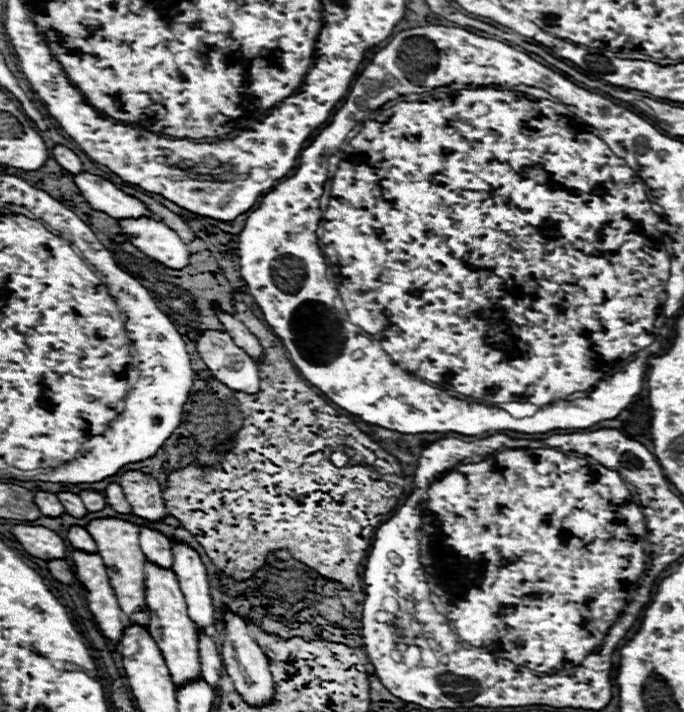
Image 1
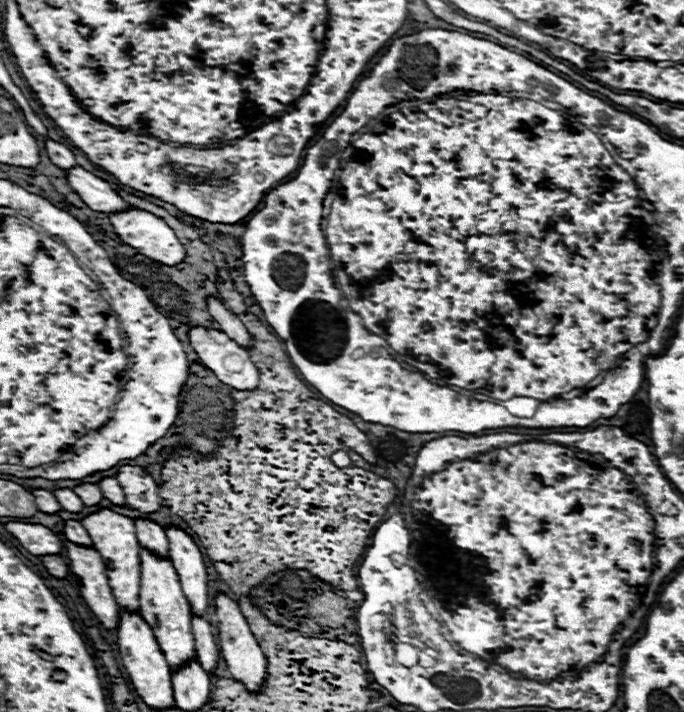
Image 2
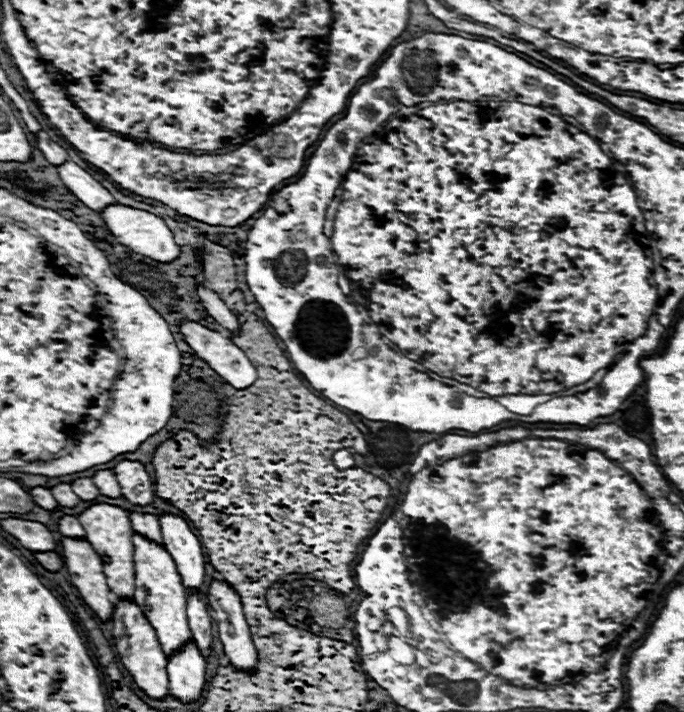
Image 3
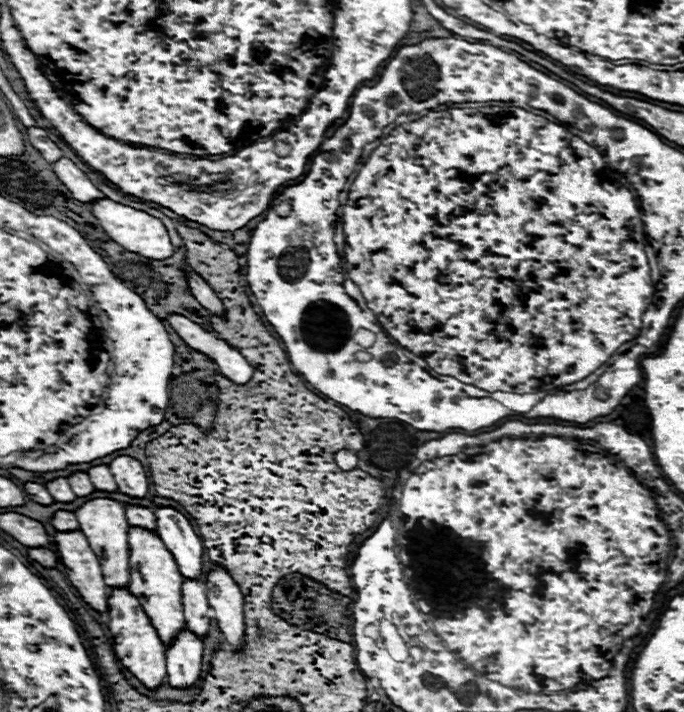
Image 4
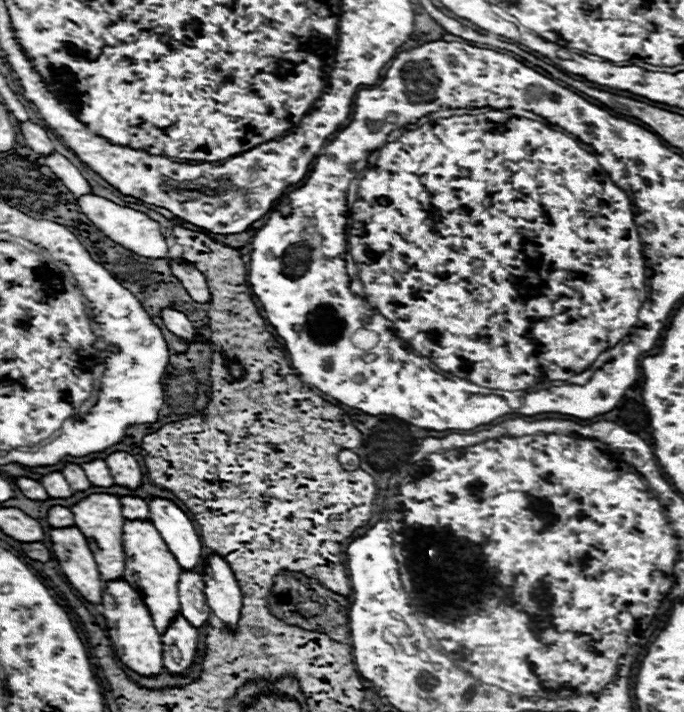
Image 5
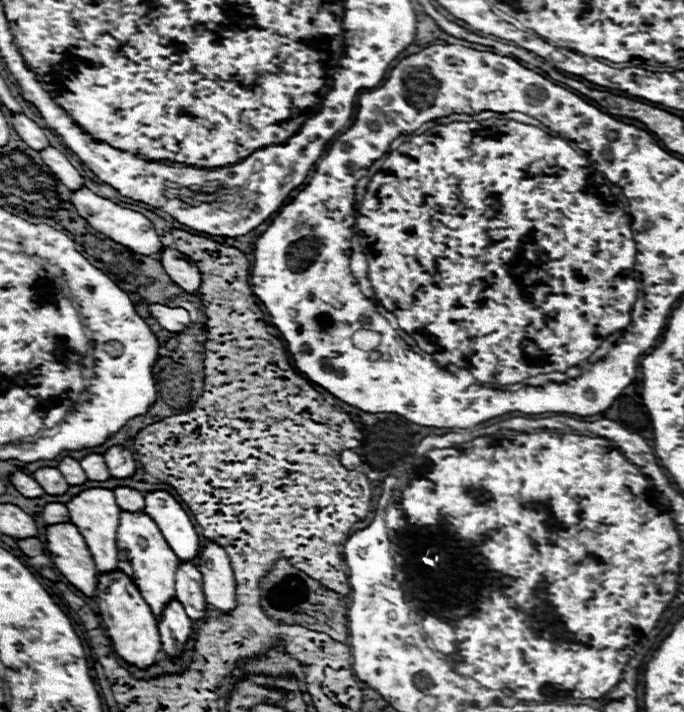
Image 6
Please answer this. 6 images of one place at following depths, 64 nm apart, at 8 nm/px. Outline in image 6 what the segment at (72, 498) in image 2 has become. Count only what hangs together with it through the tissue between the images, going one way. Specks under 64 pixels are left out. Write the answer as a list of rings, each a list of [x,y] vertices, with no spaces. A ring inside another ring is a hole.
[[[38,468],[32,472],[32,478],[38,480],[48,494],[64,494],[68,490],[68,482],[58,472],[58,468]]]

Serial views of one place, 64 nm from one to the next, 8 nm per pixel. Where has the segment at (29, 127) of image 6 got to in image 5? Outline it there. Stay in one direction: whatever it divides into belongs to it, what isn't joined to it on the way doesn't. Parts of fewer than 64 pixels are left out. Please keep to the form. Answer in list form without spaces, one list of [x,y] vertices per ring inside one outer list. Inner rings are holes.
[[[18,122],[18,132],[24,136],[26,144],[38,154],[46,156],[54,150],[54,146],[52,146],[52,142],[46,136],[46,130],[42,126],[38,126],[34,122]]]

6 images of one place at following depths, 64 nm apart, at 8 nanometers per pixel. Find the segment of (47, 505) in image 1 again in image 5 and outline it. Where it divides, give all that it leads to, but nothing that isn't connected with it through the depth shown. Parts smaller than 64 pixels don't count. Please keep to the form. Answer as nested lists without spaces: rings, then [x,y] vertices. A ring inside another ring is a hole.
[[[18,476],[16,478],[16,488],[30,500],[46,500],[50,498],[44,490],[44,486],[32,478],[26,478],[26,476]]]

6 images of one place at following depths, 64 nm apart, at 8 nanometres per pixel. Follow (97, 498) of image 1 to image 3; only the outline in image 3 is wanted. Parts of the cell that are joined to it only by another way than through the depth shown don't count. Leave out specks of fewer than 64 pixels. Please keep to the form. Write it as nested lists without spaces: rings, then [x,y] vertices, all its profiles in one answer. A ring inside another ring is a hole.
[[[76,478],[74,482],[72,482],[72,490],[74,490],[74,494],[78,494],[78,498],[82,498],[82,500],[94,500],[100,492],[98,492],[98,488],[94,486],[94,482],[90,480],[90,478]]]

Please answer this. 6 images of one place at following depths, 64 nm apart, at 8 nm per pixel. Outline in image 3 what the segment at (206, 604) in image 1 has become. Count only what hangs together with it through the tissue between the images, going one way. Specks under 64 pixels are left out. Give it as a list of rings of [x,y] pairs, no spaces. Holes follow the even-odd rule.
[[[160,514],[158,518],[164,546],[174,558],[184,586],[200,590],[204,584],[204,556],[200,540],[182,516]]]

